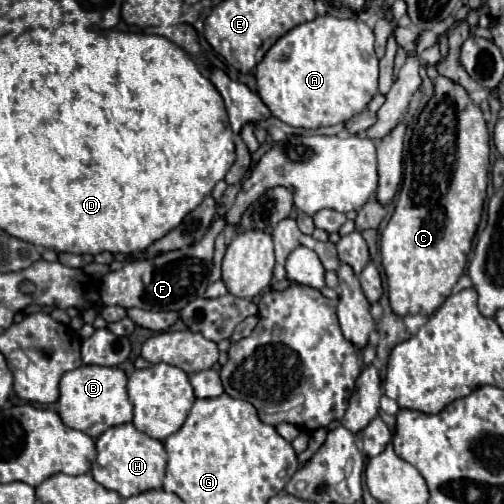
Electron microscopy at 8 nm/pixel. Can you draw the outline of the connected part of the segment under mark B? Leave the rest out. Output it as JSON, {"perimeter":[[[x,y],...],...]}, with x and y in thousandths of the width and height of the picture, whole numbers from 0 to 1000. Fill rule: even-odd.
{"perimeter":[[[159,726],[139,734],[119,754],[119,790],[111,798],[111,817],[123,837],[147,853],[194,869],[214,845],[234,845],[262,837],[262,802],[250,782],[250,742],[238,730],[214,726]]]}

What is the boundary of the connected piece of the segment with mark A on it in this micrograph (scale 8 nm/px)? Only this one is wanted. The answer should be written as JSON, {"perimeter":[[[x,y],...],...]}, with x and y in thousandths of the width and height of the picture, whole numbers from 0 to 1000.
{"perimeter":[[[631,32],[563,67],[508,131],[512,190],[571,250],[663,250],[714,226],[750,183],[742,67],[714,40]]]}

